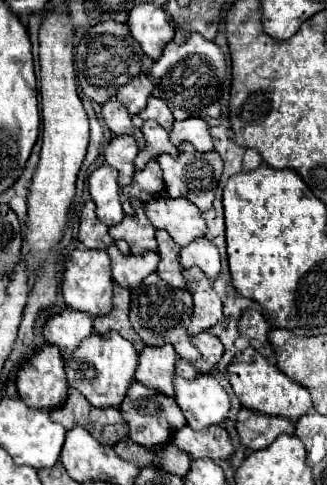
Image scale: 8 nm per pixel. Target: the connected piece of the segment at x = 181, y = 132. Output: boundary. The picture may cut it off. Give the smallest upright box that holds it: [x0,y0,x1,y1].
[169,117,213,153]

